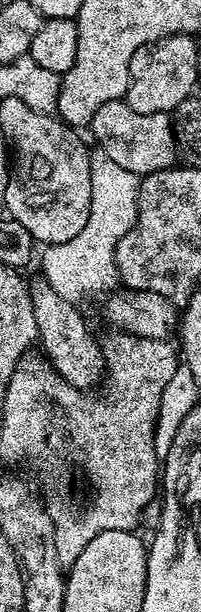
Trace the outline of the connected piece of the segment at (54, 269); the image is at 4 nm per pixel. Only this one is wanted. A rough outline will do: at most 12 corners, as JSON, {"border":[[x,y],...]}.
{"border":[[90,151],[88,225],[51,243],[41,274],[75,305],[119,286],[116,245],[140,177]]}

